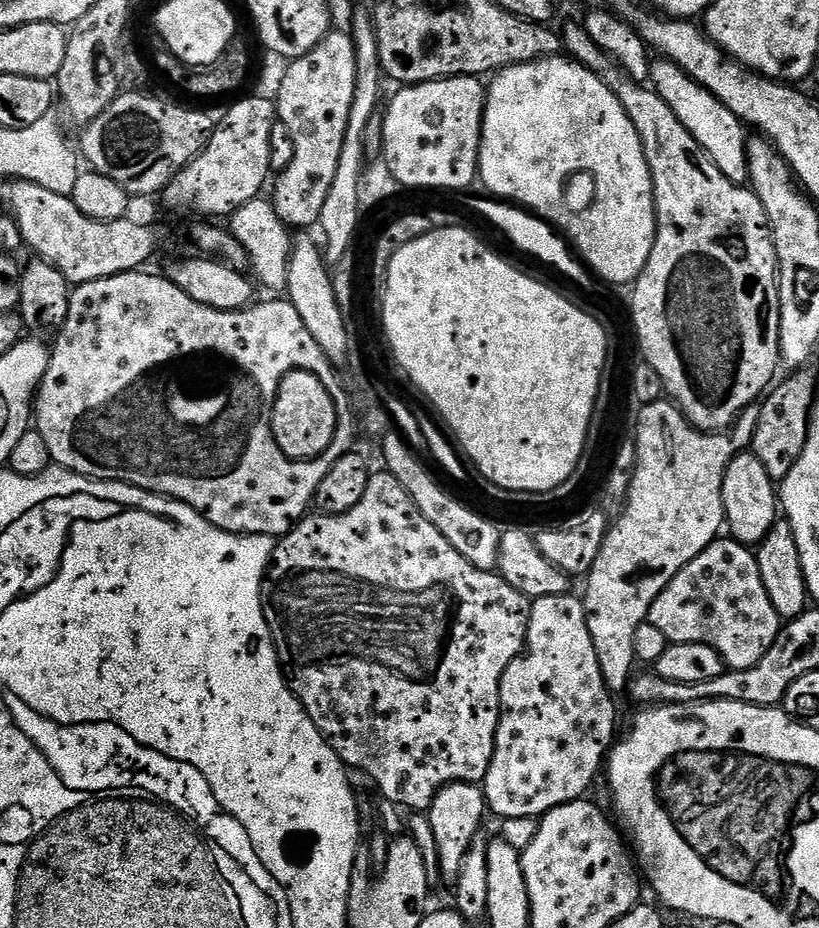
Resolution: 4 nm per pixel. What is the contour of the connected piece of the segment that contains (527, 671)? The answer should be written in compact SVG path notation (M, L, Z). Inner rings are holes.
M569 594L567 596L551 596L550 598L538 598L531 601L532 609L528 619L528 633L524 639L524 650L520 655L506 666L506 674L502 674L500 683L500 725L496 731L496 741L494 742L494 754L490 766L486 770L482 787L484 789L484 803L487 811L496 816L501 816L504 820L528 820L539 818L544 813L554 810L563 804L569 804L581 799L584 792L592 784L592 779L596 775L601 775L602 765L614 743L616 732L616 704L613 693L608 691L602 672L598 666L598 656L594 650L594 640L590 638L590 630L586 626L586 609L584 609L583 599L579 595Z

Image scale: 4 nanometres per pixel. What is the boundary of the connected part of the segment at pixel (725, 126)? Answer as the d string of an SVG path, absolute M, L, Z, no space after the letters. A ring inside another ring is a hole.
M663 58L653 59L650 69L650 87L659 94L662 102L674 110L674 118L690 130L694 142L702 146L704 153L711 158L714 166L730 178L730 182L744 186L749 183L748 179L748 141L745 125L741 124L736 115L710 90L706 90L694 78L690 78L674 62Z

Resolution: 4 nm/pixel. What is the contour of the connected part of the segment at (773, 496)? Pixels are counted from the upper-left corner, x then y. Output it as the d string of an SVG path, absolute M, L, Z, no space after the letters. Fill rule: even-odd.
M745 450L728 463L722 482L722 502L724 503L724 522L731 539L745 546L758 546L764 541L768 529L778 519L778 488L766 474L762 462L751 450Z

